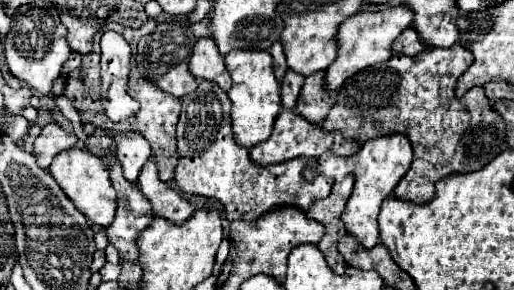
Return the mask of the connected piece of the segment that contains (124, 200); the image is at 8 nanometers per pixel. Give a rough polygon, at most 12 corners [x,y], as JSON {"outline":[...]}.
{"outline":[[106,161],[118,195],[106,227],[122,261],[138,263],[136,237],[152,221],[150,203]]}

